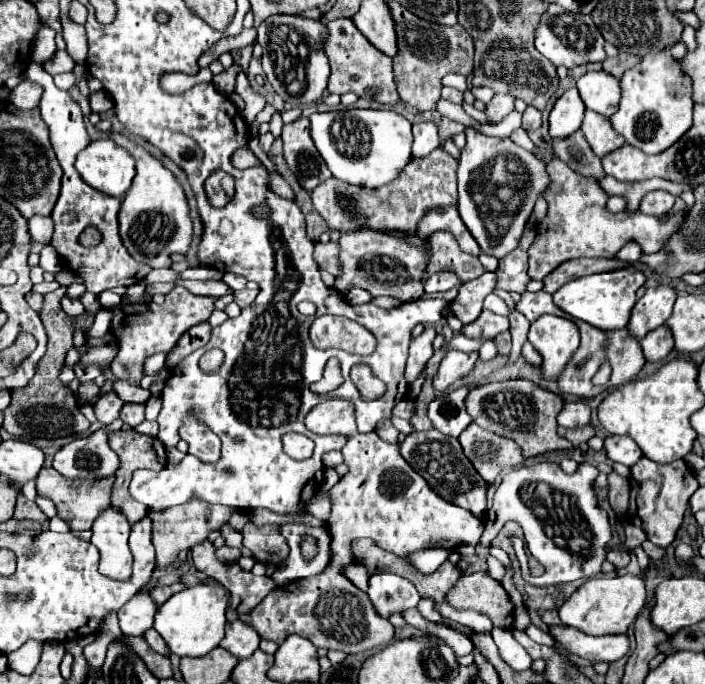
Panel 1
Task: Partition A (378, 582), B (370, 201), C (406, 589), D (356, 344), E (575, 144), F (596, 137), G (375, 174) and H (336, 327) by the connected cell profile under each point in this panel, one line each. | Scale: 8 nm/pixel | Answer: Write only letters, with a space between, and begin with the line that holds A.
A C
B
D H
E
F
G

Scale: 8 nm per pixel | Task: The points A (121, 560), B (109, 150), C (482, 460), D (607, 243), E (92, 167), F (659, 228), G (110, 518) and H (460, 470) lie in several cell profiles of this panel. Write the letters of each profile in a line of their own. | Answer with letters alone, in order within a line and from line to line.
A G
B E
C
D F
H

